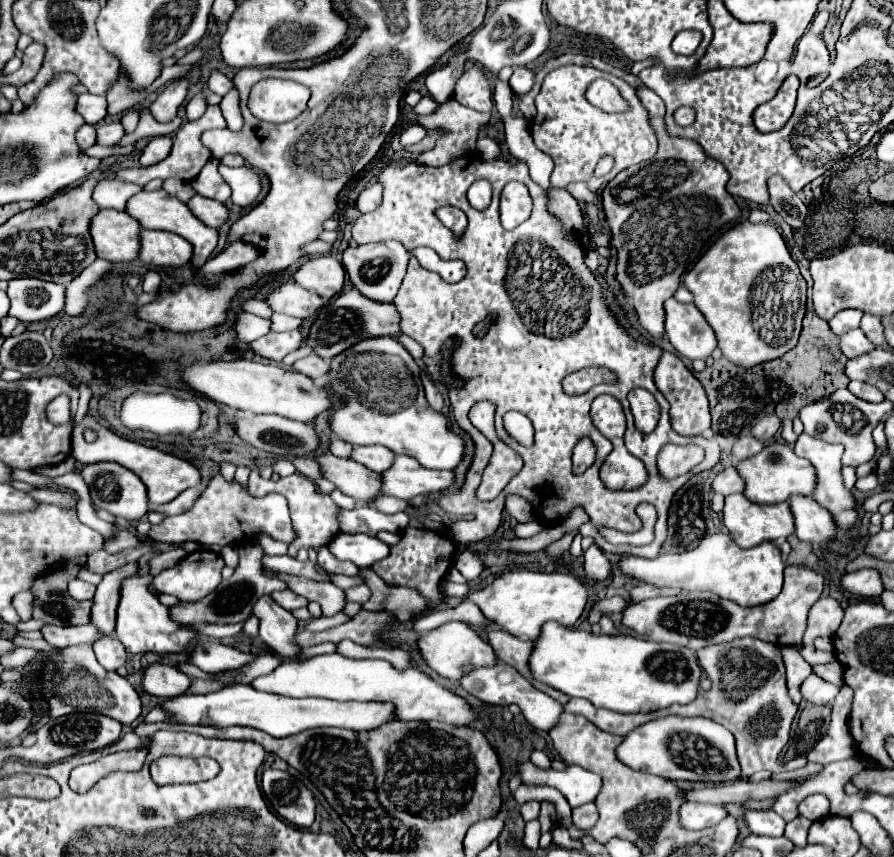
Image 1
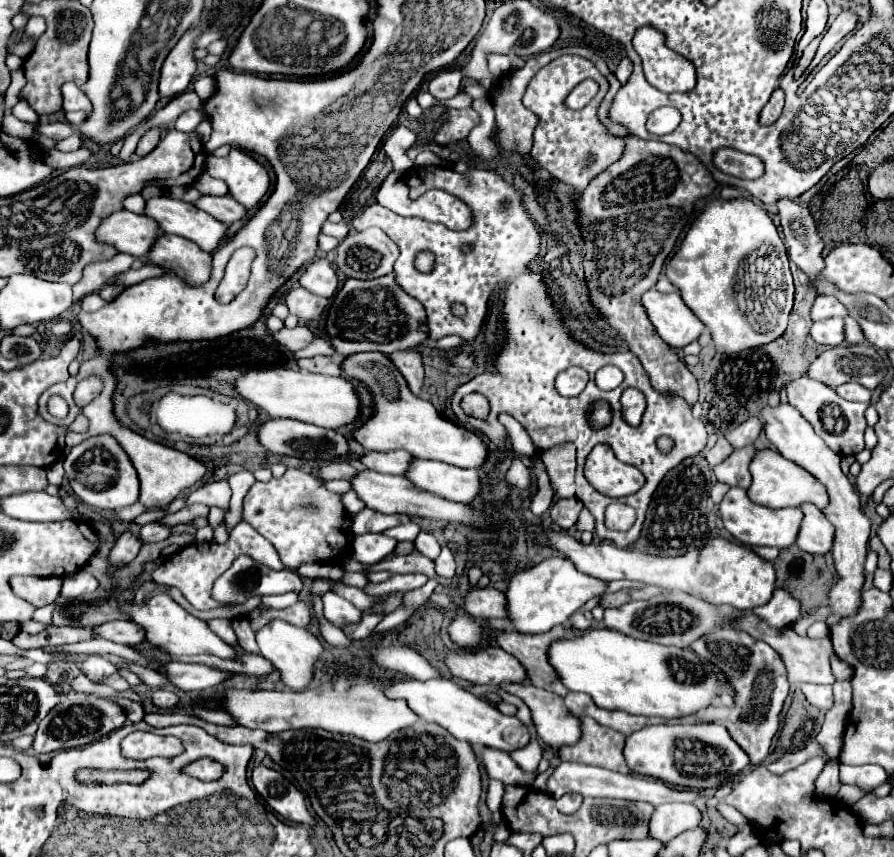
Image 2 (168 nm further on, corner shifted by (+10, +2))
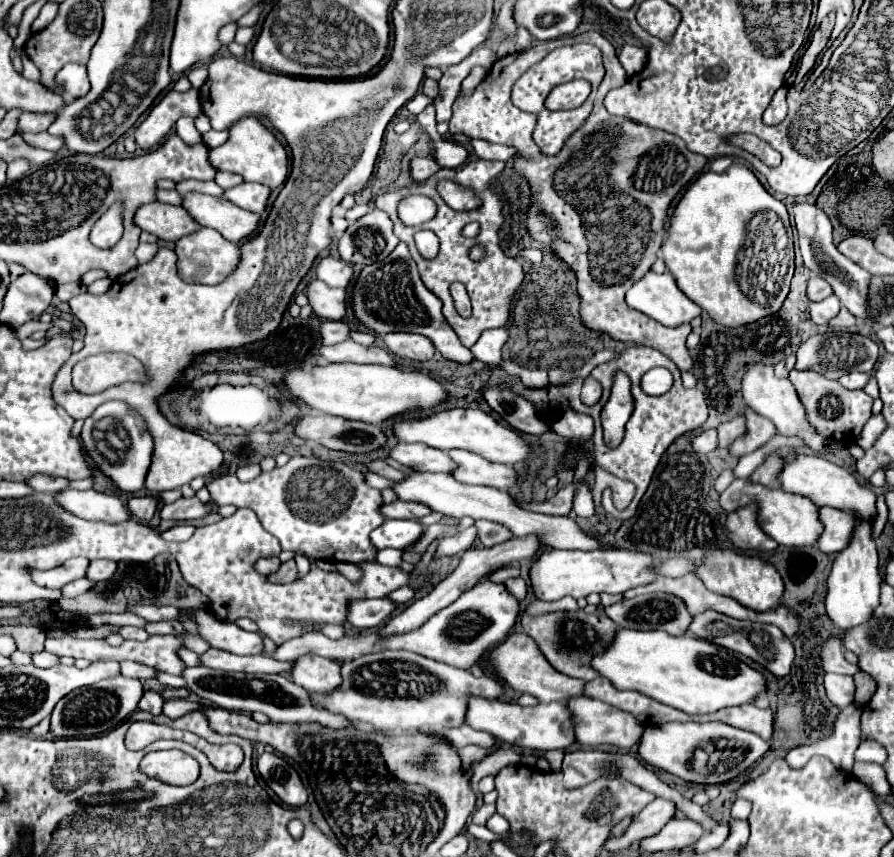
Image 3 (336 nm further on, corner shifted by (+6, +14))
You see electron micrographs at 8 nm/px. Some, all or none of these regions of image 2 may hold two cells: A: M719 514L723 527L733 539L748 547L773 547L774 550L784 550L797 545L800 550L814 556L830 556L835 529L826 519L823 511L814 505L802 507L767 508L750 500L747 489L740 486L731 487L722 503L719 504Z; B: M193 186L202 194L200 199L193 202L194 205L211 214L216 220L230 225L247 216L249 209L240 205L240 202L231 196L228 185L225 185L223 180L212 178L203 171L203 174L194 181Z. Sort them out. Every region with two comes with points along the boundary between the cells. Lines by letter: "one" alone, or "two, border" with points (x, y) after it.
A: two, border (801, 507), (803, 516), (796, 534), (796, 544)
B: two, border (229, 193), (218, 196), (202, 195)

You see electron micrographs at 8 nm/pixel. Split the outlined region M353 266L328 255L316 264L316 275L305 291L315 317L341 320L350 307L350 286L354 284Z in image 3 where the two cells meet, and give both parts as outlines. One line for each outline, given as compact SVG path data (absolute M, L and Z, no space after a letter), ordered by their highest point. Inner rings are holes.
M328 255L318 260L314 278L325 282L330 287L350 290L350 286L354 284L352 267L344 260Z
M312 278L305 291L315 317L323 320L341 320L350 307L349 290L328 286L325 282Z

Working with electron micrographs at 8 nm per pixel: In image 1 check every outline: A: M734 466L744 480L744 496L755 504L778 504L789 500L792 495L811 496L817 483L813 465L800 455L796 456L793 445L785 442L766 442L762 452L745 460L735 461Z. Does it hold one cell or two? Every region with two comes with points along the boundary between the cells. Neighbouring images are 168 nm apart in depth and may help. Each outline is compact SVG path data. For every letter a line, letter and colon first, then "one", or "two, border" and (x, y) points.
A: one

